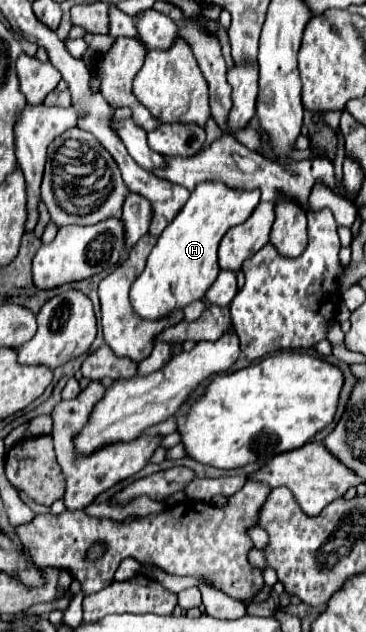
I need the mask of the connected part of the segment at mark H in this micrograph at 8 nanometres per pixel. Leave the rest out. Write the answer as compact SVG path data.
M201 182L173 222L157 238L145 270L131 286L131 304L145 320L159 320L171 312L185 310L193 300L203 300L205 290L219 274L217 248L225 232L245 222L259 204L259 192L243 192L225 186L223 182Z

